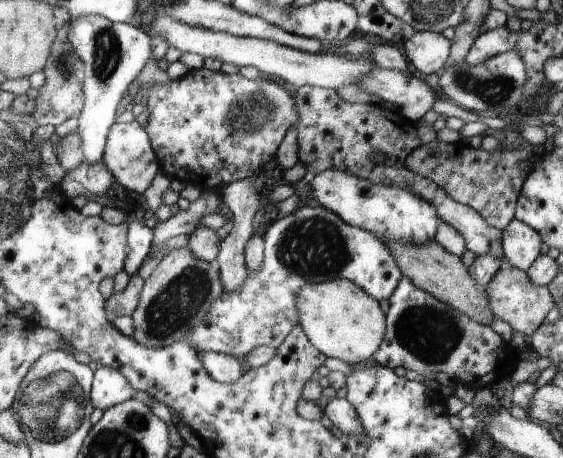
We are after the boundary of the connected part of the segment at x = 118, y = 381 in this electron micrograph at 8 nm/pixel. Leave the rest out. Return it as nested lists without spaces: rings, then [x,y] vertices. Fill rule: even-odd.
[[[103,365],[94,372],[94,379],[89,393],[94,408],[106,411],[134,396],[129,381],[113,367]]]

